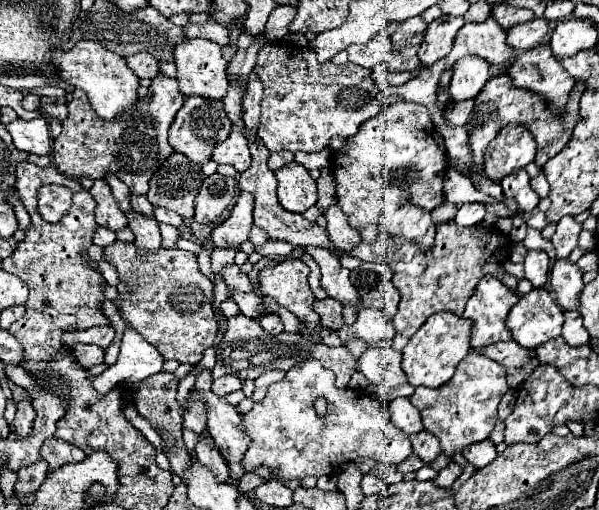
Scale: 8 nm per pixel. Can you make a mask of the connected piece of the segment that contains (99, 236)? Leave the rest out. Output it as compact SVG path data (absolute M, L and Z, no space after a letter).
M96 228L96 230L94 230L94 244L96 244L96 246L106 248L106 246L110 246L114 240L116 240L116 234L114 234L112 230L106 230L106 228Z

